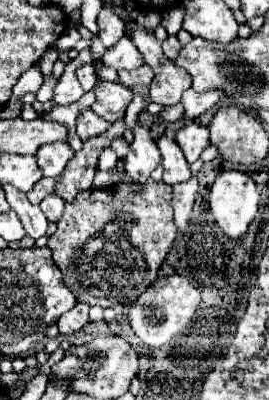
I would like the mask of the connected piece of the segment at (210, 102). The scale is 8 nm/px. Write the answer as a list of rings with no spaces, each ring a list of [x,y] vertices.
[[[188,90],[182,96],[184,118],[192,120],[192,118],[200,116],[202,112],[208,112],[210,108],[214,108],[220,100],[222,100],[222,94],[218,94],[218,90],[216,92],[206,92],[206,94],[196,94],[194,90]]]

